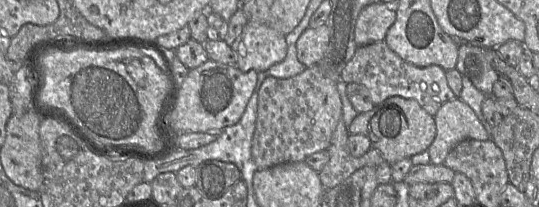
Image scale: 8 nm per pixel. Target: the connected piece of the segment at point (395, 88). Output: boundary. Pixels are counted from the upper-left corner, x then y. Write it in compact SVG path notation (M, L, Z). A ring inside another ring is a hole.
M384 41L357 47L343 69L341 79L346 84L357 83L366 87L374 105L390 97L413 99L432 117L444 103L457 98L447 83L443 68L437 65L417 67L399 57Z

